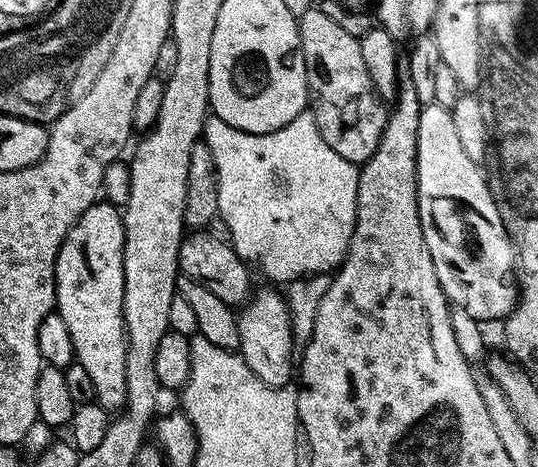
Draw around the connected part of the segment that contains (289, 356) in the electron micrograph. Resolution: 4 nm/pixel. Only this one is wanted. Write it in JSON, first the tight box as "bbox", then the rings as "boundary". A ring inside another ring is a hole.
{"bbox":[237,290,295,387],"boundary":[[[280,290],[261,291],[252,296],[249,302],[240,308],[237,316],[239,325],[239,354],[245,358],[251,373],[259,377],[259,381],[267,381],[272,387],[290,386],[295,375],[295,340],[293,326],[289,316],[289,307]]]}

